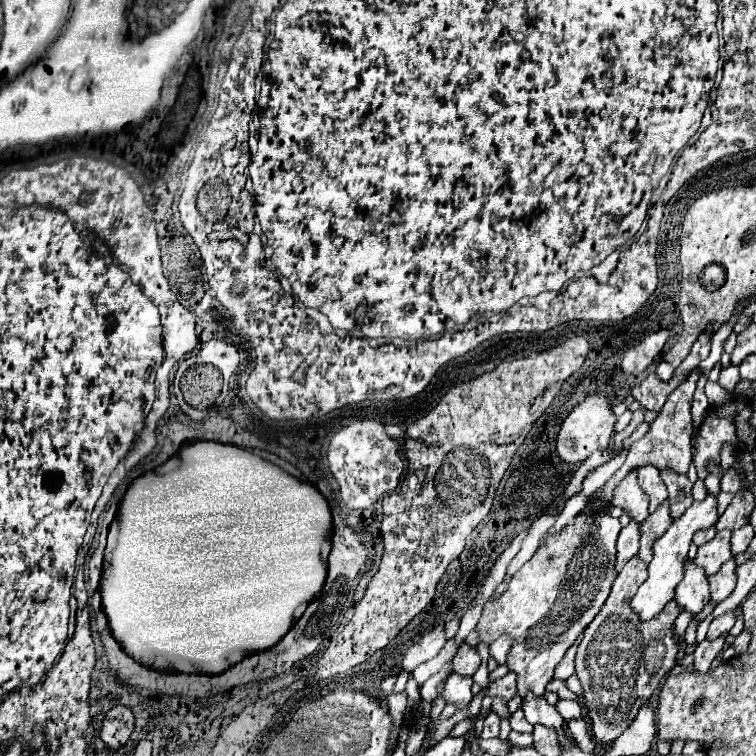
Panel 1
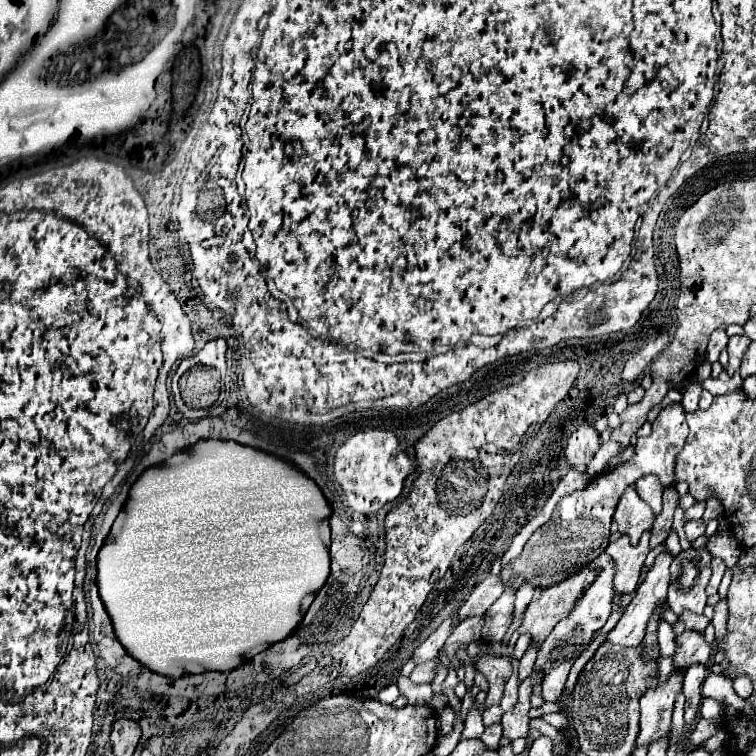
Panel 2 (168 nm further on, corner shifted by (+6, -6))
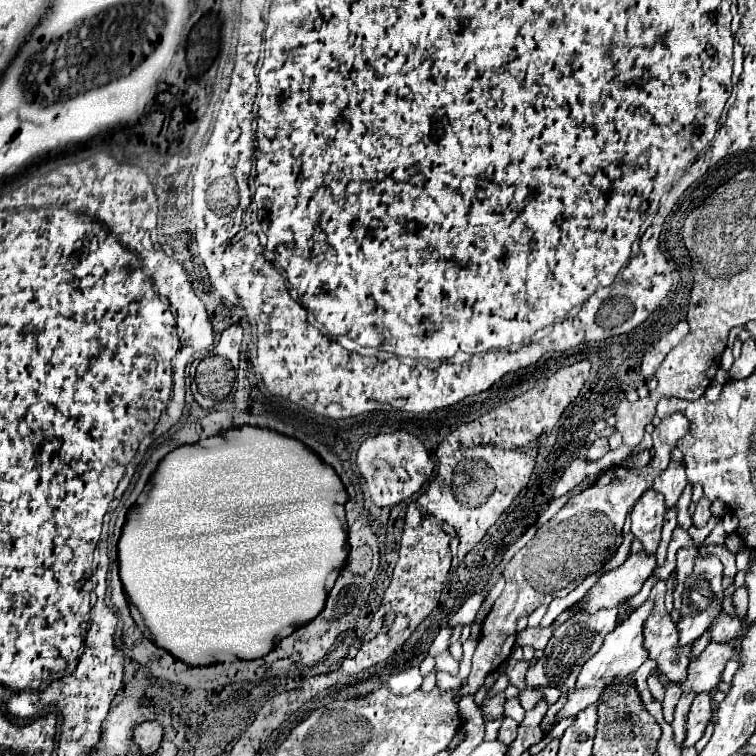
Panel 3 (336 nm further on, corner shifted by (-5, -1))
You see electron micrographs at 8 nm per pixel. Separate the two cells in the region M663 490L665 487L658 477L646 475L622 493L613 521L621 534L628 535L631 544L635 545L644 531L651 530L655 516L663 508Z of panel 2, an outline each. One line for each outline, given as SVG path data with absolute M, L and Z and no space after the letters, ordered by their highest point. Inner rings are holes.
M653 475L642 476L636 483L633 485L635 487L636 493L639 494L640 498L647 502L652 509L655 516L659 516L663 508L663 484L660 483L660 479Z
M635 487L624 490L613 514L613 521L621 534L628 535L630 543L635 545L644 531L651 530L655 522L650 505L636 493Z

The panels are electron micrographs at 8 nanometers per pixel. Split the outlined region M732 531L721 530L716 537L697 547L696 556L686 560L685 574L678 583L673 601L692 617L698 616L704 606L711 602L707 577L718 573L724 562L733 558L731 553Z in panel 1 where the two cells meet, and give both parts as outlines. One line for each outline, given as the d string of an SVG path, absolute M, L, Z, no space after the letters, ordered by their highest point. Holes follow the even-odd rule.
M730 530L717 532L714 539L697 547L697 553L693 557L692 563L699 569L703 569L703 573L707 577L717 574L722 564L733 558L730 546L731 537L732 531Z
M692 559L686 560L685 574L682 581L678 583L673 601L692 617L698 616L704 606L711 602L707 576L703 573L703 569L699 569L692 563Z

